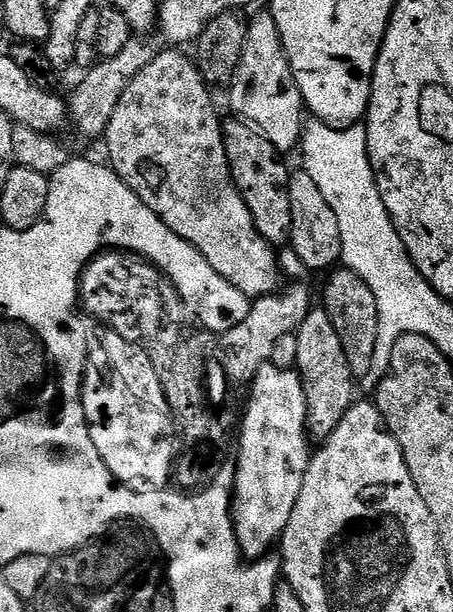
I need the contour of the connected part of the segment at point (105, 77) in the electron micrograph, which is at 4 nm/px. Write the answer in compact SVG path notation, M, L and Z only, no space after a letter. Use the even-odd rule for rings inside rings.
M135 37L128 41L128 46L116 57L102 59L94 64L94 67L85 72L86 80L74 91L74 100L71 98L68 103L72 112L72 127L79 131L86 139L101 140L108 129L108 121L112 121L112 113L116 113L116 105L128 89L128 85L136 78L149 63L158 56L160 44L154 37ZM146 39L146 40L142 40Z

